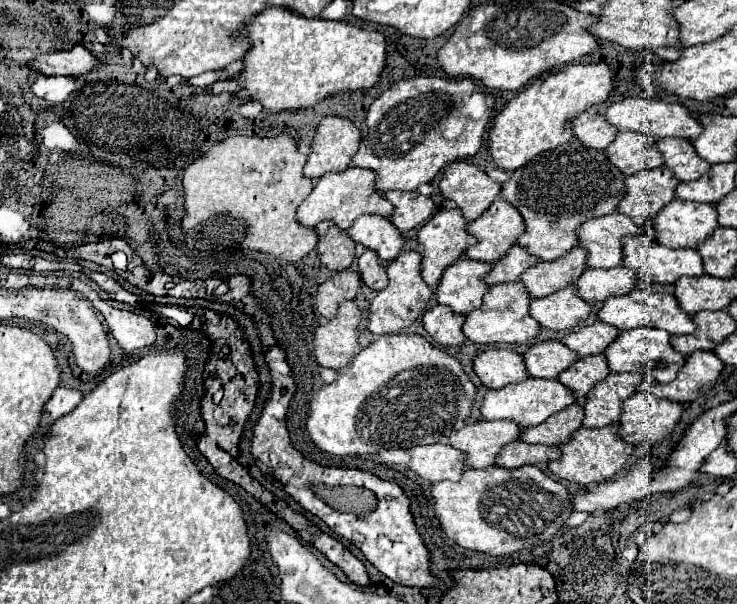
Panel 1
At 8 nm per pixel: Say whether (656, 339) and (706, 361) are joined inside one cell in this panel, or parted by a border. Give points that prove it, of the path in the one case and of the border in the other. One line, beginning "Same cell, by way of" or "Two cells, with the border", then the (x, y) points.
Two cells, with the border (644, 377), (663, 384), (673, 382), (679, 370), (684, 366), (686, 357)

